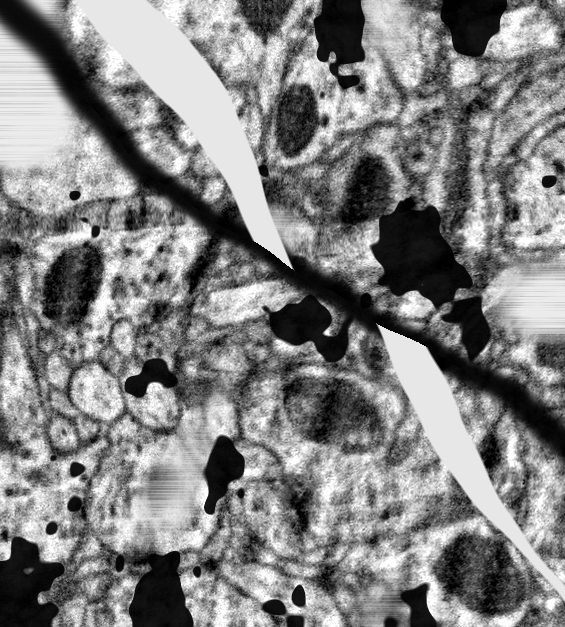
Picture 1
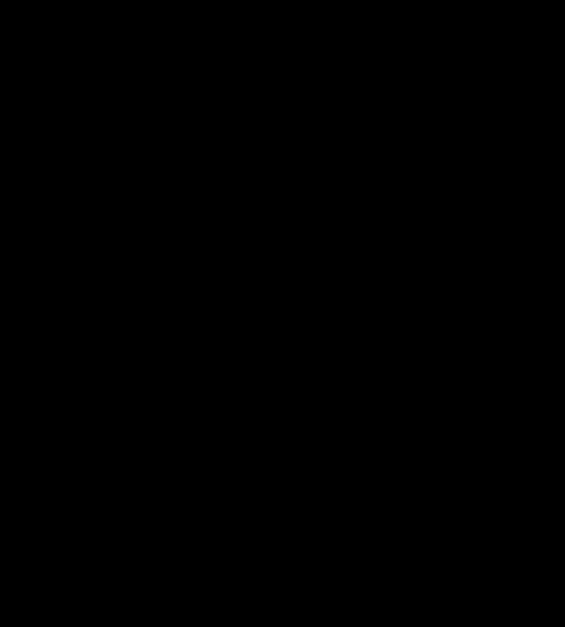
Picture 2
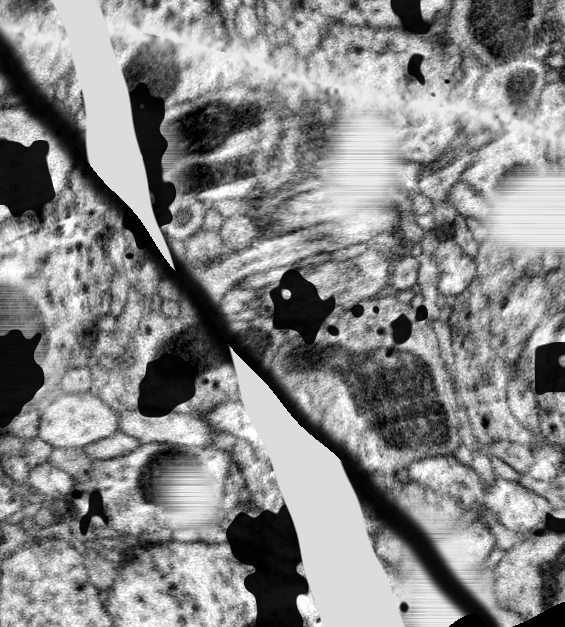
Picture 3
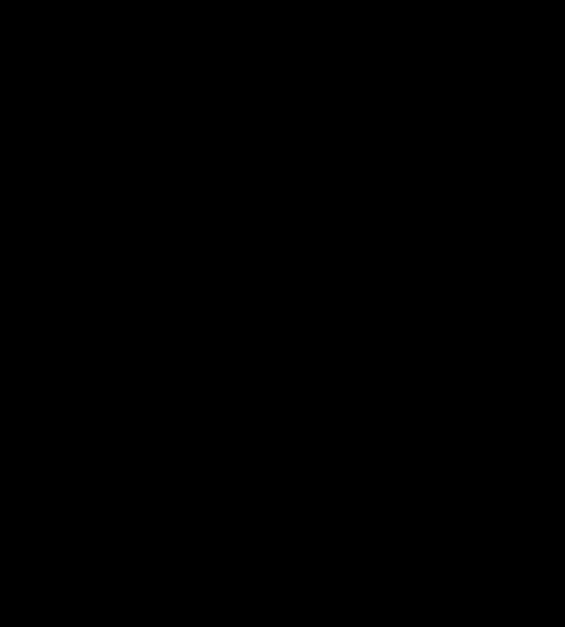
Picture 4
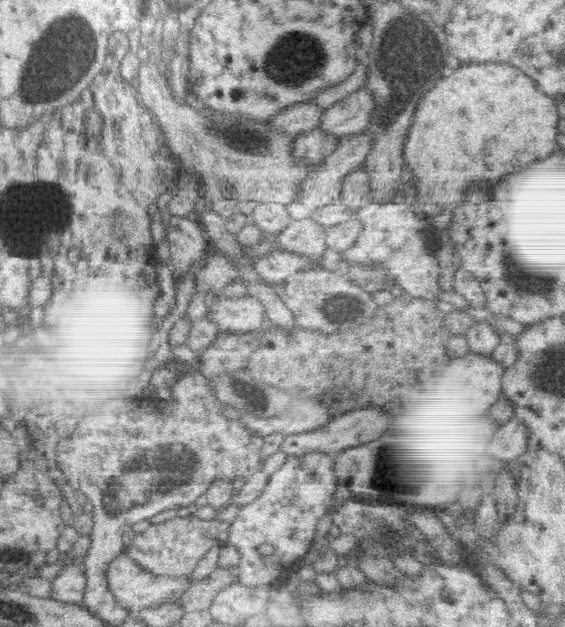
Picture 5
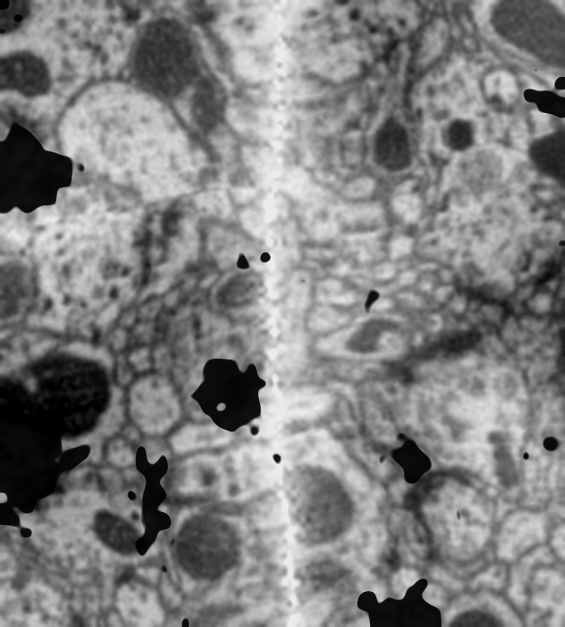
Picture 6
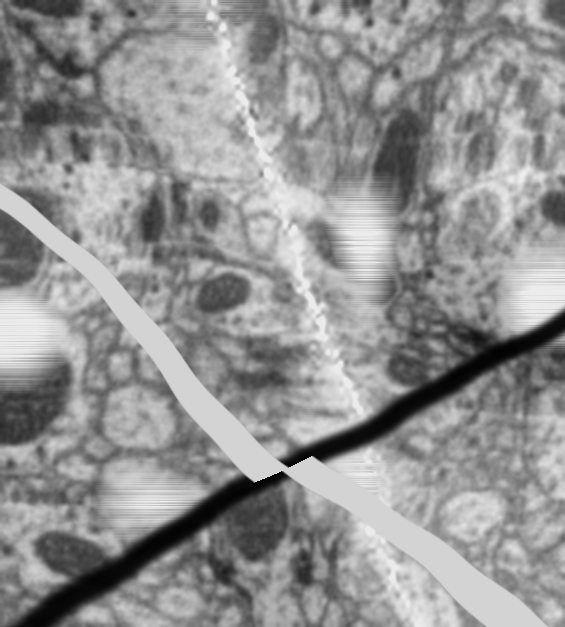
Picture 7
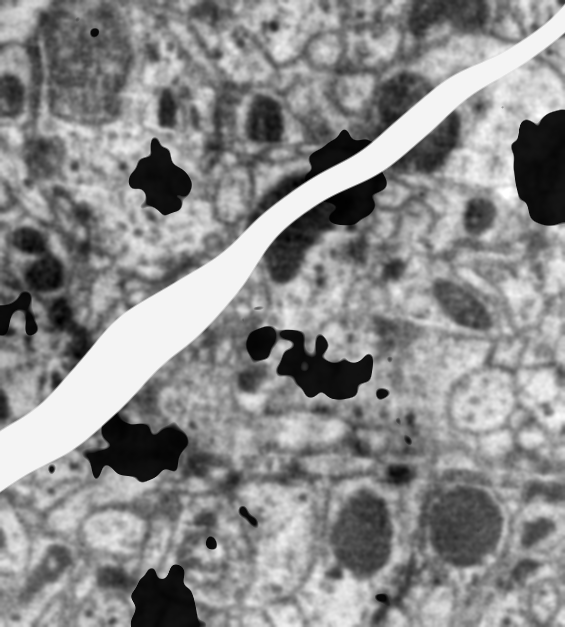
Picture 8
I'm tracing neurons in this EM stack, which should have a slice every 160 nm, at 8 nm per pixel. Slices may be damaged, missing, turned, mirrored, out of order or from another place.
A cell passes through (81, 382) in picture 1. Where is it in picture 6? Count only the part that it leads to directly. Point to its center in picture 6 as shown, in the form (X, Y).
(154, 404)

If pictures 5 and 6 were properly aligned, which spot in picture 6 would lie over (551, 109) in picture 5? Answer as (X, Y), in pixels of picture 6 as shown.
(45, 128)

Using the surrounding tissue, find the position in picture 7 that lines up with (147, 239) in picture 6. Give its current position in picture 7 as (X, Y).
(157, 210)

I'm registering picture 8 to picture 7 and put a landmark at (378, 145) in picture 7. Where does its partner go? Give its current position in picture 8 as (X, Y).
(282, 111)

